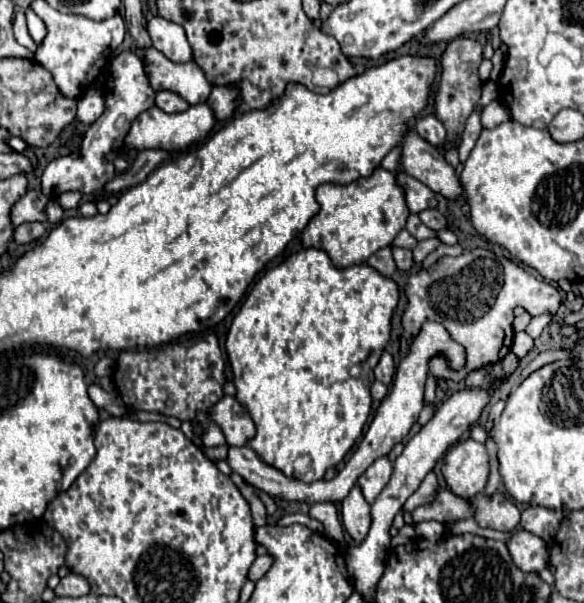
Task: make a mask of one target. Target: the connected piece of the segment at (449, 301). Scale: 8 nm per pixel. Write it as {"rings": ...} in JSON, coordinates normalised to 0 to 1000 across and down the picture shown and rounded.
{"rings":[[[837,413],[796,416],[786,426],[755,426],[741,443],[707,453],[697,466],[693,489],[700,509],[690,519],[690,542],[714,556],[724,532],[738,529],[765,542],[769,556],[800,582],[800,605],[789,615],[772,615],[752,589],[738,595],[735,615],[745,629],[793,632],[807,615],[844,605],[875,582],[878,569],[878,512],[896,509],[909,522],[950,519],[964,502],[957,479],[916,456],[902,453],[885,436],[851,426]]]}

